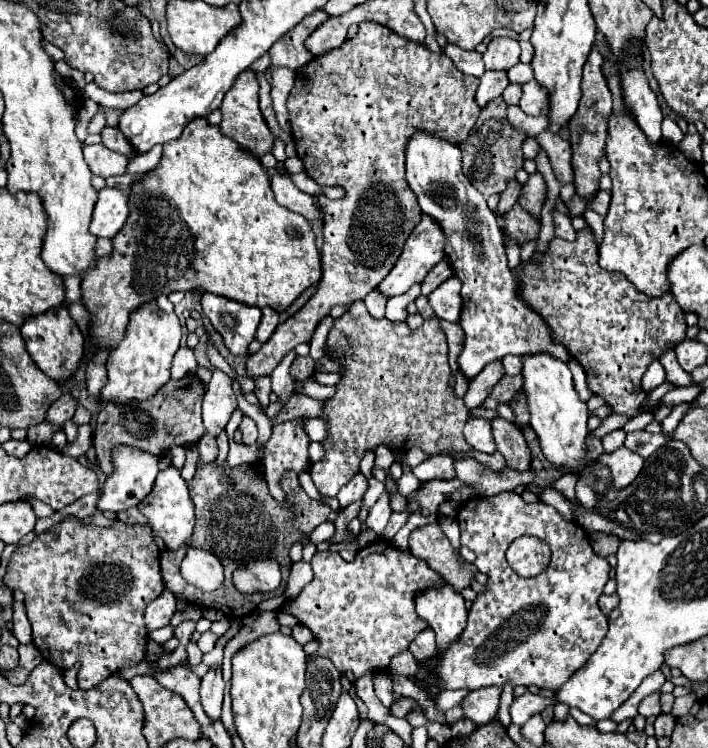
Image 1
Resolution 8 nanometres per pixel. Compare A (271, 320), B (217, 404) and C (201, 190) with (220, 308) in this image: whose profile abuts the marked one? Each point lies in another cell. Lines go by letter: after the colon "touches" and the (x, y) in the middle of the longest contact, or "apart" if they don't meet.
A: touches (259, 323)
B: apart
C: touches (231, 299)

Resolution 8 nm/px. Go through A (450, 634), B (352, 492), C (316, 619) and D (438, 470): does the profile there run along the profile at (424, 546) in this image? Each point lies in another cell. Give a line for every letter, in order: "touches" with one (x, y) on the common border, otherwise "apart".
A: touches (451, 587)
B: apart
C: touches (426, 563)
D: apart

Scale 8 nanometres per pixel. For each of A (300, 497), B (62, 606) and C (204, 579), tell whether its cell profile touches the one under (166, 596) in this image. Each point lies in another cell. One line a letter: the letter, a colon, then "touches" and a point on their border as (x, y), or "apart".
A: touches (171, 590)
B: touches (145, 609)
C: apart

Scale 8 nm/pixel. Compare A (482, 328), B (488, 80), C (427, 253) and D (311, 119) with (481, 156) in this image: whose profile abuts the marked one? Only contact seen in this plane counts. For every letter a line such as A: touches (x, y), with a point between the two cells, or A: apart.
A: touches (467, 177)
B: touches (490, 101)
C: apart
D: touches (472, 128)

